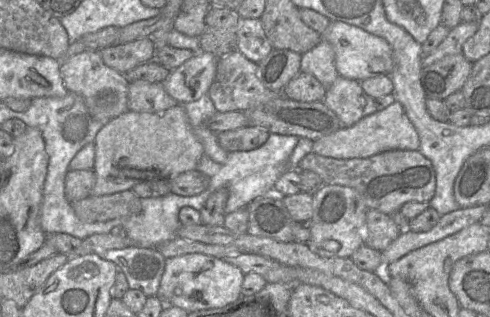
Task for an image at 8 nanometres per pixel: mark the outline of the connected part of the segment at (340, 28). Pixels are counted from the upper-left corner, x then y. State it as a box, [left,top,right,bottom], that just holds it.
[321,21,394,82]

